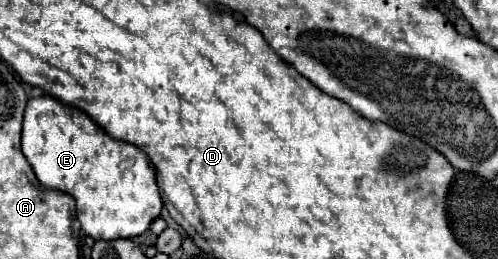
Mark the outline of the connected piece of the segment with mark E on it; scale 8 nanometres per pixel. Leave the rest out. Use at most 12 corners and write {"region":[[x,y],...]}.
{"region":[[50,95],[28,99],[22,153],[76,199],[96,241],[162,211],[156,171]]}

